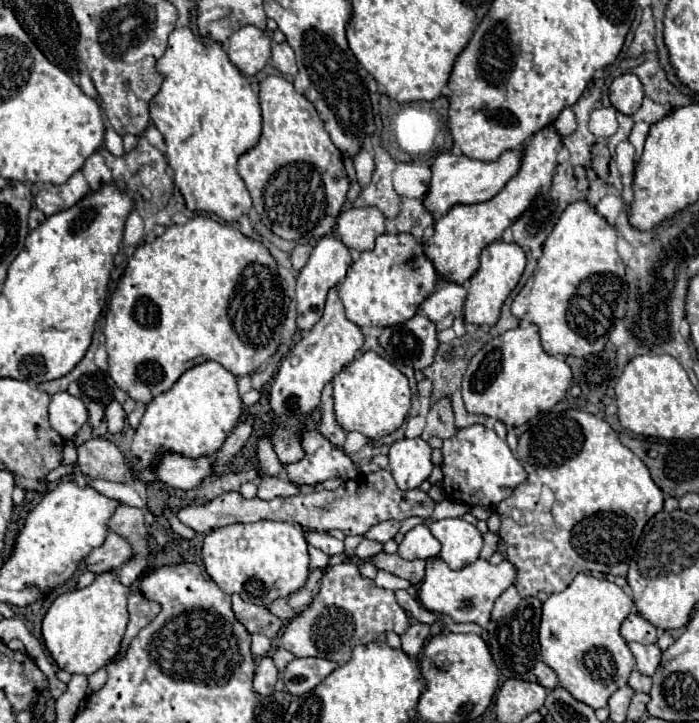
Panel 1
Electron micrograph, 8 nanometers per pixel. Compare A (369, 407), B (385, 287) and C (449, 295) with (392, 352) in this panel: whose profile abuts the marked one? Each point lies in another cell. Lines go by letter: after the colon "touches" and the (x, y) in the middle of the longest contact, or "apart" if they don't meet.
A: touches (389, 361)
B: touches (402, 322)
C: touches (429, 320)

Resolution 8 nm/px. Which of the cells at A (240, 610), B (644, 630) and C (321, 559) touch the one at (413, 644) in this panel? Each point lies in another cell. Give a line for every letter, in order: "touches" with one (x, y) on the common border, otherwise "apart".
A: apart
B: apart
C: apart

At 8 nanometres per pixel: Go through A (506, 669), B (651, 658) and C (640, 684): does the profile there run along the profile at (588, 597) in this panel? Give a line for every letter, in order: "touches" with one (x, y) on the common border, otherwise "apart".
A: touches (540, 646)
B: touches (632, 655)
C: touches (629, 676)

